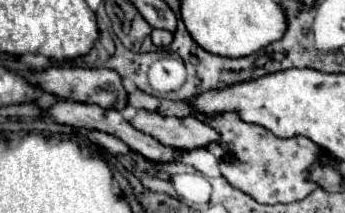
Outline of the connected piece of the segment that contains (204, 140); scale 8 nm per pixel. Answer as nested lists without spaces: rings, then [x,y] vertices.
[[[140,109],[136,117],[130,121],[138,131],[152,135],[160,143],[174,149],[196,149],[204,147],[218,139],[218,133],[196,117],[166,117],[160,113],[152,113]]]

